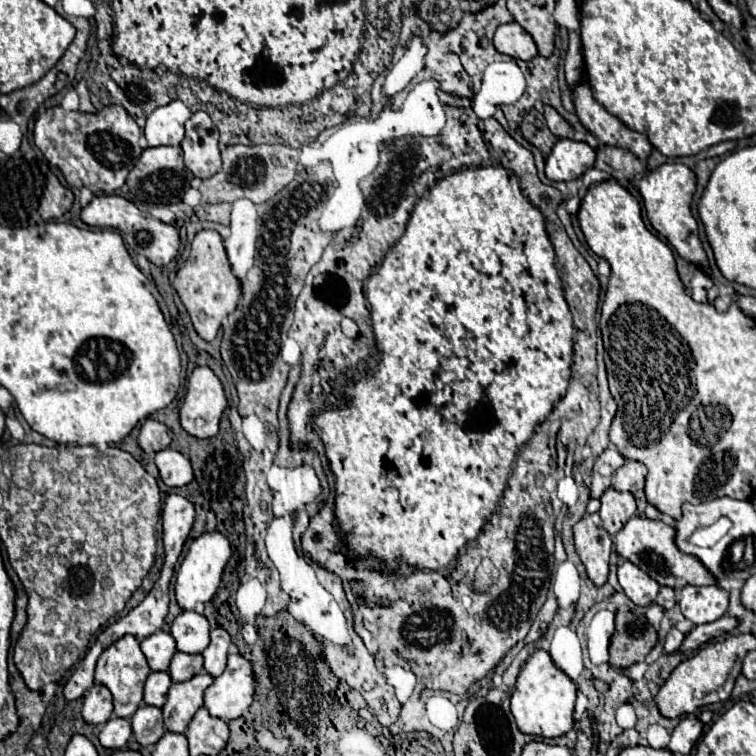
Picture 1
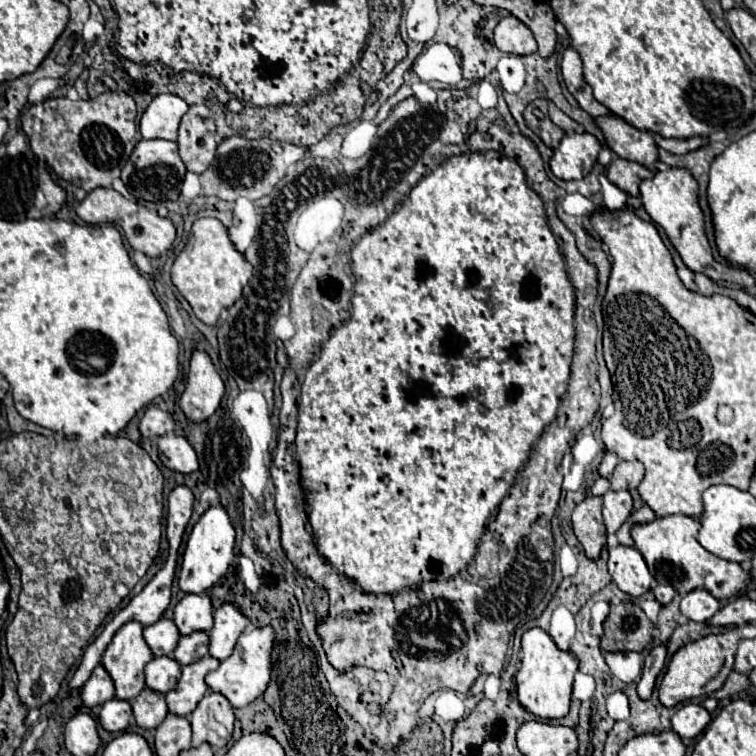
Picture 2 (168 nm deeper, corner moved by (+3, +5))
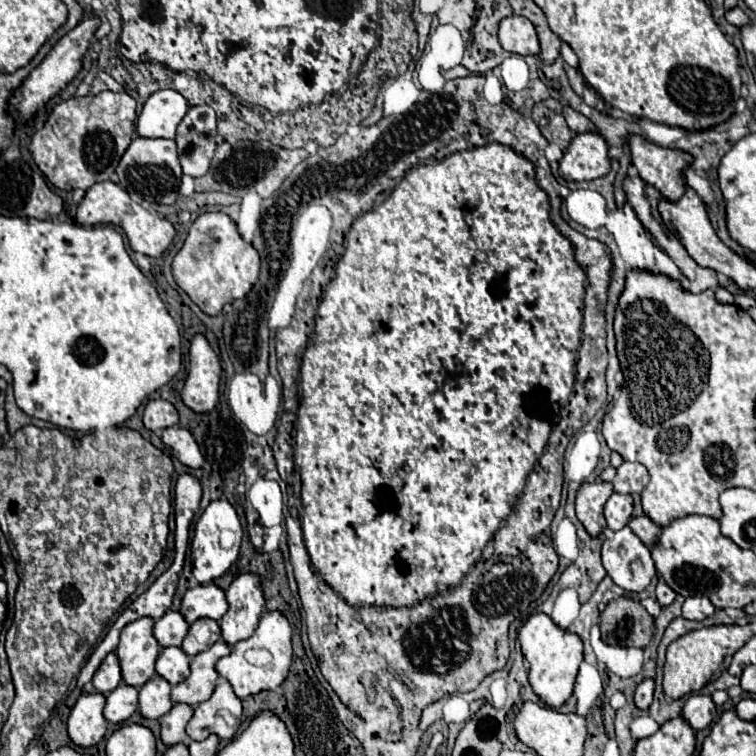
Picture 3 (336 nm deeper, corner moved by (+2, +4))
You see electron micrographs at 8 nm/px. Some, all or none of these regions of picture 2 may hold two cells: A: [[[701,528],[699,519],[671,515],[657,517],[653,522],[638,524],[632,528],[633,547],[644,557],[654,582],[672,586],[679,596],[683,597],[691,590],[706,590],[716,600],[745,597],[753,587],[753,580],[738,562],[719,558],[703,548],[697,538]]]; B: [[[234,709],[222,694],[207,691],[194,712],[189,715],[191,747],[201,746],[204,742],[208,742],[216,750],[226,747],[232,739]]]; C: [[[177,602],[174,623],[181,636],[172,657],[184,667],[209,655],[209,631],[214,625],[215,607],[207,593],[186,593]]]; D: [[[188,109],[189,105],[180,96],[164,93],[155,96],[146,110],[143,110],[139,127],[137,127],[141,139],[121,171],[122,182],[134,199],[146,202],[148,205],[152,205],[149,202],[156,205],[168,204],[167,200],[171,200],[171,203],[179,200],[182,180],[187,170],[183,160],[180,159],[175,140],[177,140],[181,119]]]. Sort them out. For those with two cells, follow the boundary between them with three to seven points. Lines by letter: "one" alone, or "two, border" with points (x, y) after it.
A: one
B: one
C: two, border (208, 632), (198, 629), (195, 632), (181, 635)
D: two, border (141, 139), (163, 138), (174, 141)

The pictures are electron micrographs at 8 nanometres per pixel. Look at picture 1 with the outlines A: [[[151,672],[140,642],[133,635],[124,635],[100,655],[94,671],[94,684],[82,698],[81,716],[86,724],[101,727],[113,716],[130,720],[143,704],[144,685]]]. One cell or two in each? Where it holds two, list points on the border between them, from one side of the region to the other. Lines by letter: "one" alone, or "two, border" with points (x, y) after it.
A: two, border (94, 684), (102, 684), (110, 692), (114, 715)

